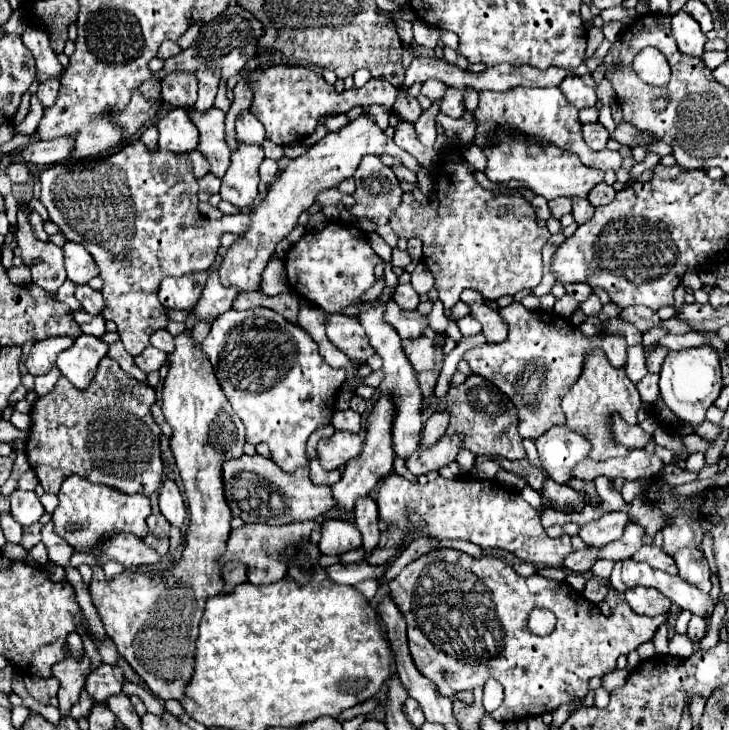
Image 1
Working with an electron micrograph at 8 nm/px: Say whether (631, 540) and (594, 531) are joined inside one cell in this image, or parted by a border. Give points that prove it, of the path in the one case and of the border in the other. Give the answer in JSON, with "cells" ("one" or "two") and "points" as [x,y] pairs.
{"cells":"two","points":[[600,549],[618,540],[618,537],[622,536],[628,521]]}

